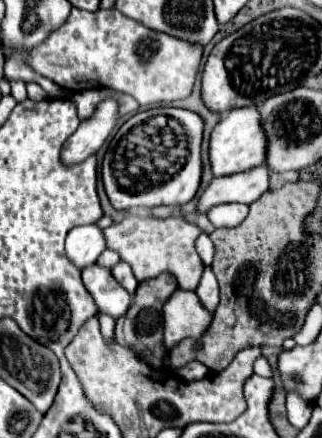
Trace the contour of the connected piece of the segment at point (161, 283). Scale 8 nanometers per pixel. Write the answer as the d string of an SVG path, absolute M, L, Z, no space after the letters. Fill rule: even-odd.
M162 273L154 279L148 279L148 281L142 281L134 293L134 299L132 299L132 305L130 309L126 311L126 315L122 315L120 319L116 319L116 343L126 347L126 349L132 349L134 353L138 353L146 363L154 365L154 369L162 369L162 371L170 371L178 377L182 377L184 381L198 381L202 377L208 375L208 367L198 363L198 361L192 361L184 367L172 367L170 365L170 357L168 357L168 351L164 349L164 343L162 343L162 305L166 303L166 299L176 291L176 279L170 275L170 273Z

